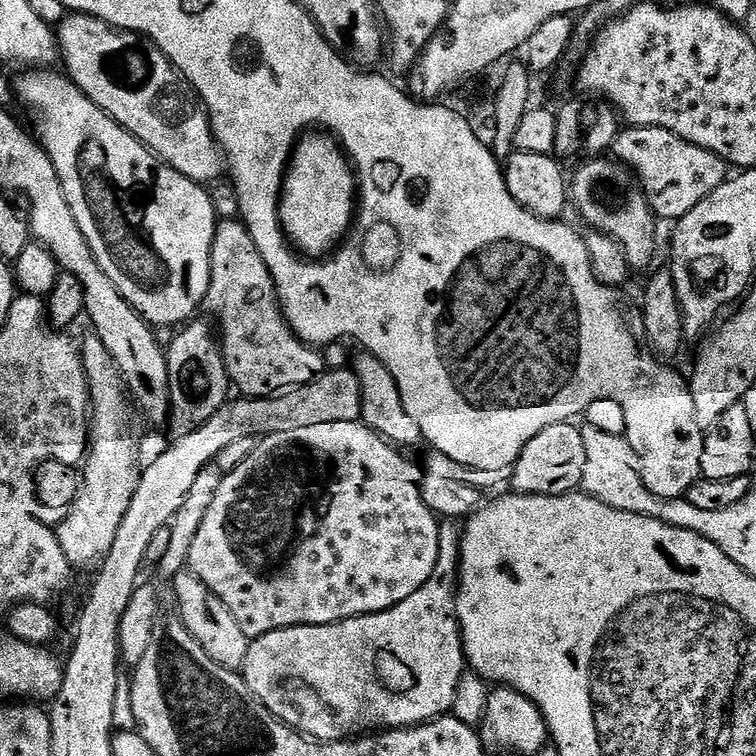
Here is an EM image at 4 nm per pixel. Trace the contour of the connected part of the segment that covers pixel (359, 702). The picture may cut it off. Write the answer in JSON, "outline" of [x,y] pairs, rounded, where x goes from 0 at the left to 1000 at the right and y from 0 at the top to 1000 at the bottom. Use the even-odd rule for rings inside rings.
{"outline":[[[593,685],[578,697],[577,701],[577,747],[571,751],[571,758],[566,761],[566,767],[553,780],[548,780],[548,786],[542,786],[542,791],[537,791],[532,796],[526,796],[526,802],[521,802],[509,810],[496,810],[488,815],[470,815],[462,820],[450,820],[446,825],[401,825],[393,831],[374,831],[373,833],[362,833],[351,841],[340,841],[328,853],[328,864],[325,865],[325,876],[320,885],[323,901],[328,903],[328,911],[332,913],[335,921],[365,948],[373,958],[380,958],[382,963],[419,980],[419,981],[438,981],[440,979],[459,979],[462,976],[475,976],[483,971],[496,970],[499,966],[522,966],[526,963],[549,963],[553,958],[565,958],[567,952],[579,952],[583,947],[597,943],[598,930],[601,929],[601,918],[606,913],[606,902],[610,892],[616,888],[616,874],[614,870],[614,847],[608,843],[608,824],[603,816],[603,780],[606,776],[606,763],[608,759],[608,710],[611,708],[611,698],[602,687]]]}

